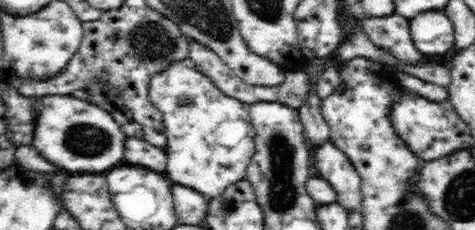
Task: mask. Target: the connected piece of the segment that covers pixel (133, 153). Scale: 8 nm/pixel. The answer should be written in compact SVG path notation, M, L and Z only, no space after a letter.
M126 138L126 150L123 152L124 164L145 167L152 171L163 173L166 169L167 155L141 139Z

